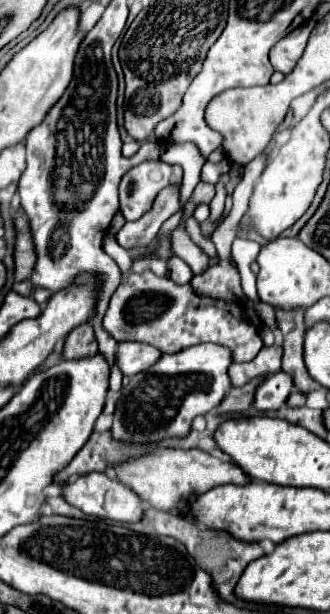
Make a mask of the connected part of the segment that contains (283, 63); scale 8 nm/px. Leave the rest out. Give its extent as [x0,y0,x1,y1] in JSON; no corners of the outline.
[269,24,313,74]

